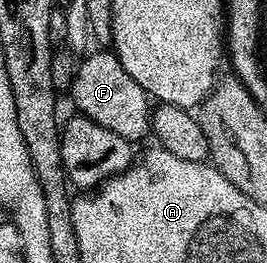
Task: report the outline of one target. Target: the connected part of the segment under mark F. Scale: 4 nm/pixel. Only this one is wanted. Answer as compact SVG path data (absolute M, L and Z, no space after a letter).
M95 51L99 52L93 53L92 56L84 55L78 61L69 98L79 107L76 108L78 115L89 117L93 122L97 122L97 126L105 126L105 130L113 130L113 134L121 134L121 138L138 142L143 135L151 132L152 101L147 91L137 86L137 82L133 82L129 74L125 74L125 66L121 66L114 51Z

